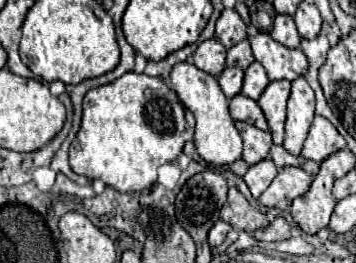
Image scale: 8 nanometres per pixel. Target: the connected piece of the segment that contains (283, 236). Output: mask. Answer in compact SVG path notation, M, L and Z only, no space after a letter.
M279 216L275 218L267 228L263 230L255 230L253 236L259 240L259 242L277 242L277 240L287 240L291 236L291 224Z

